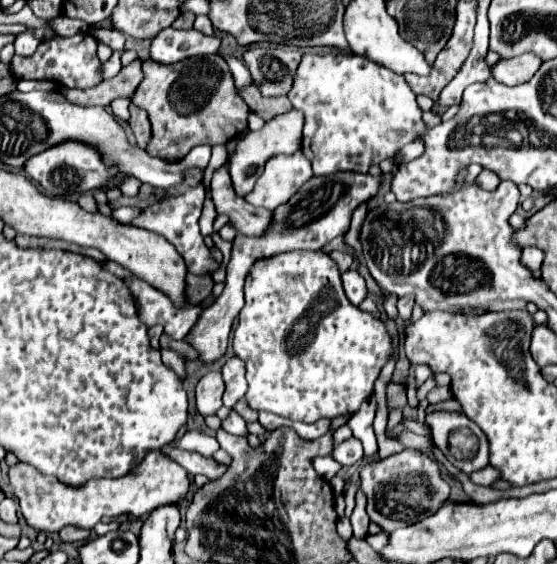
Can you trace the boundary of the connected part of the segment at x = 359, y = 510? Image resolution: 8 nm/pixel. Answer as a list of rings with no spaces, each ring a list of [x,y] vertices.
[[[358,489],[358,493],[356,493],[356,507],[350,517],[350,523],[354,529],[354,537],[366,537],[370,518],[366,513],[366,495],[362,493],[362,489]]]

